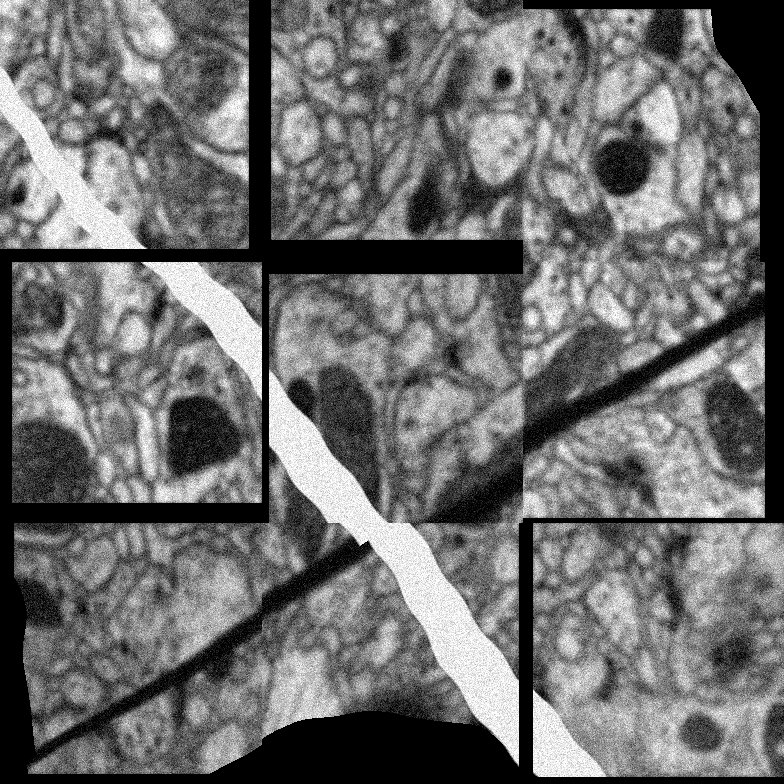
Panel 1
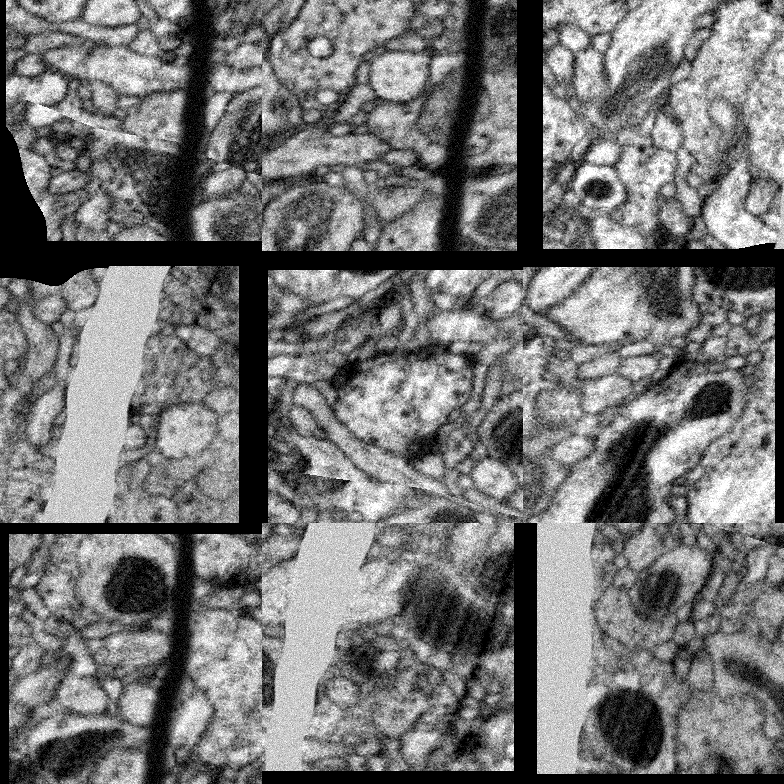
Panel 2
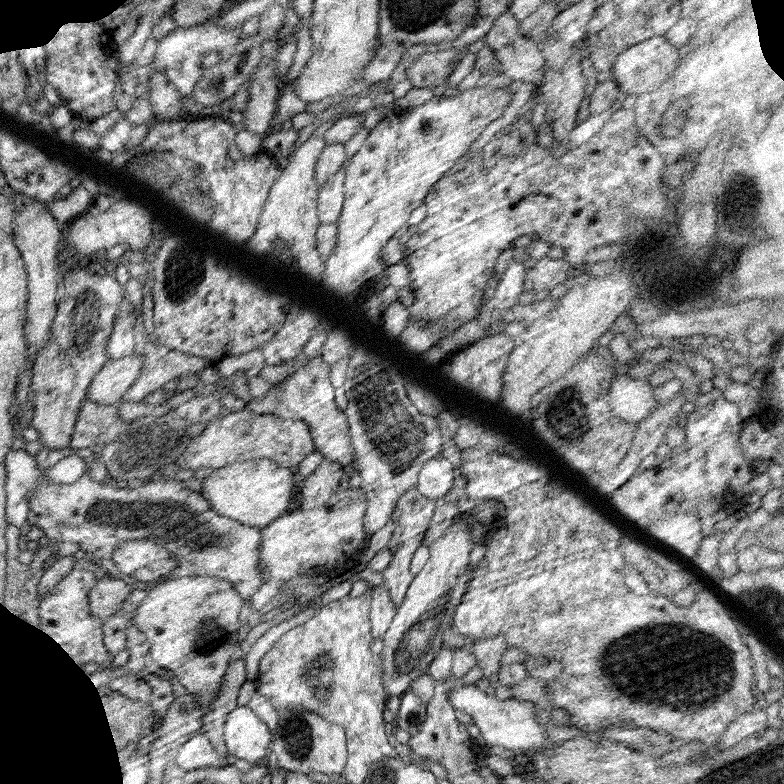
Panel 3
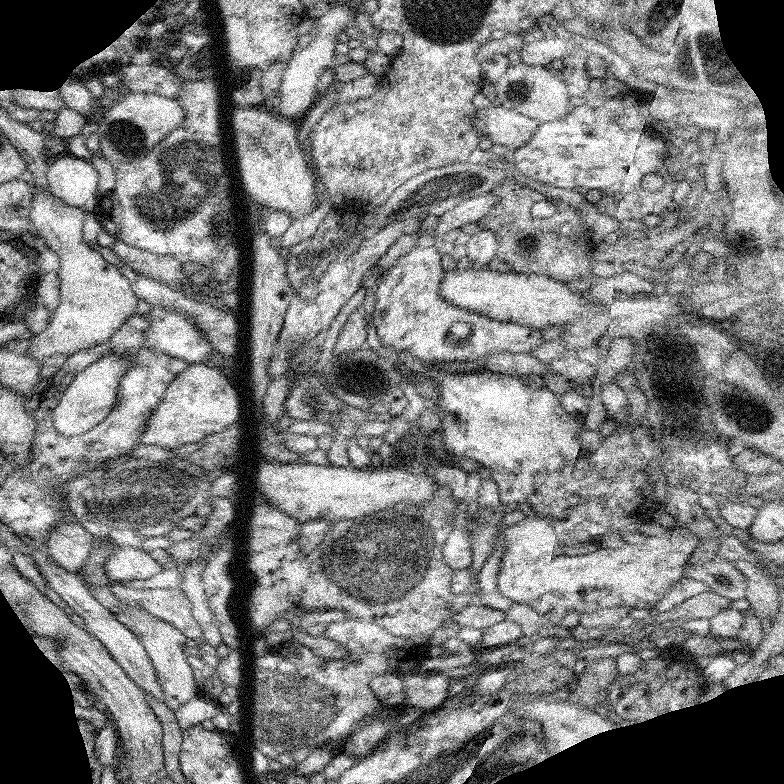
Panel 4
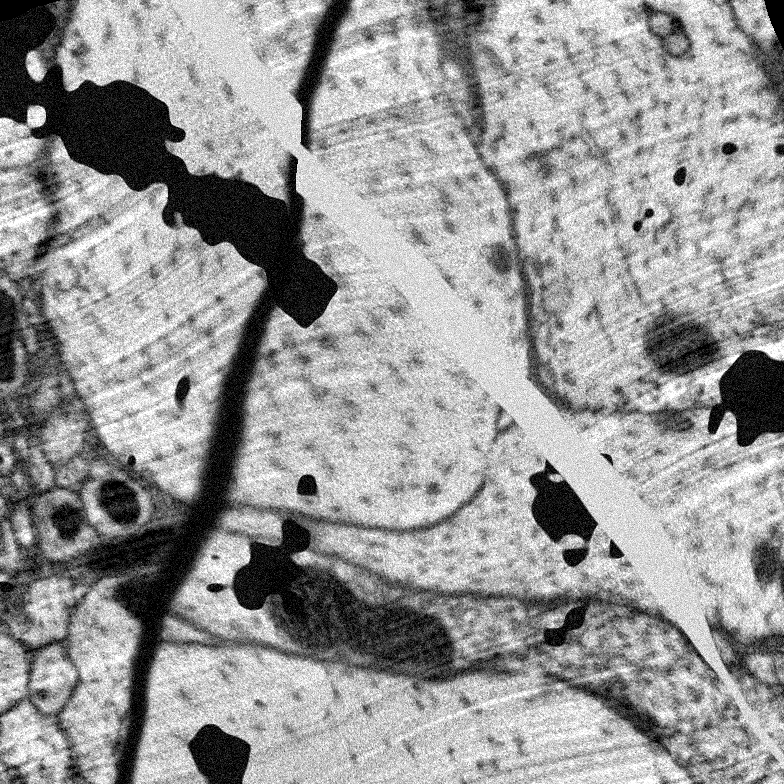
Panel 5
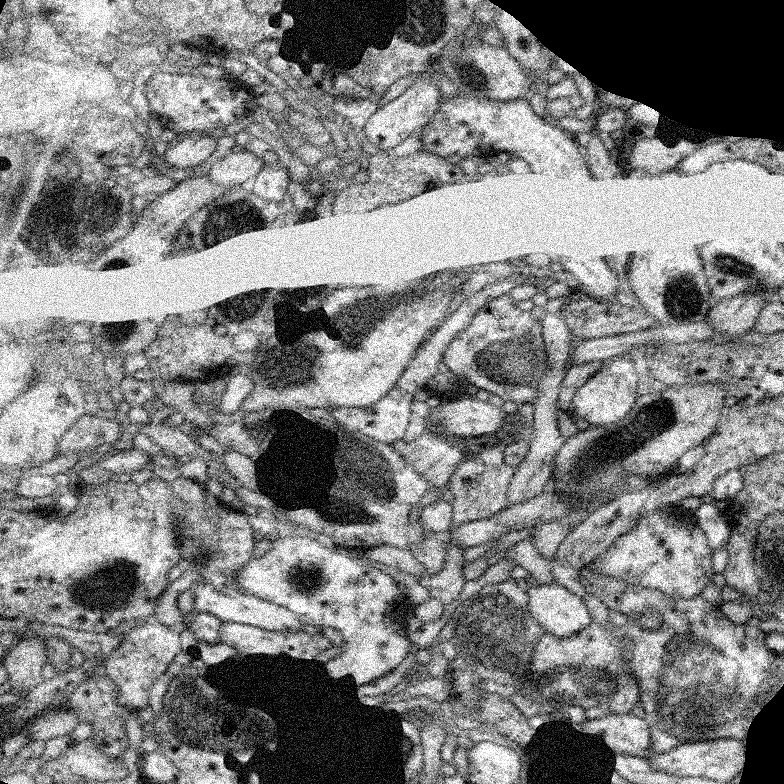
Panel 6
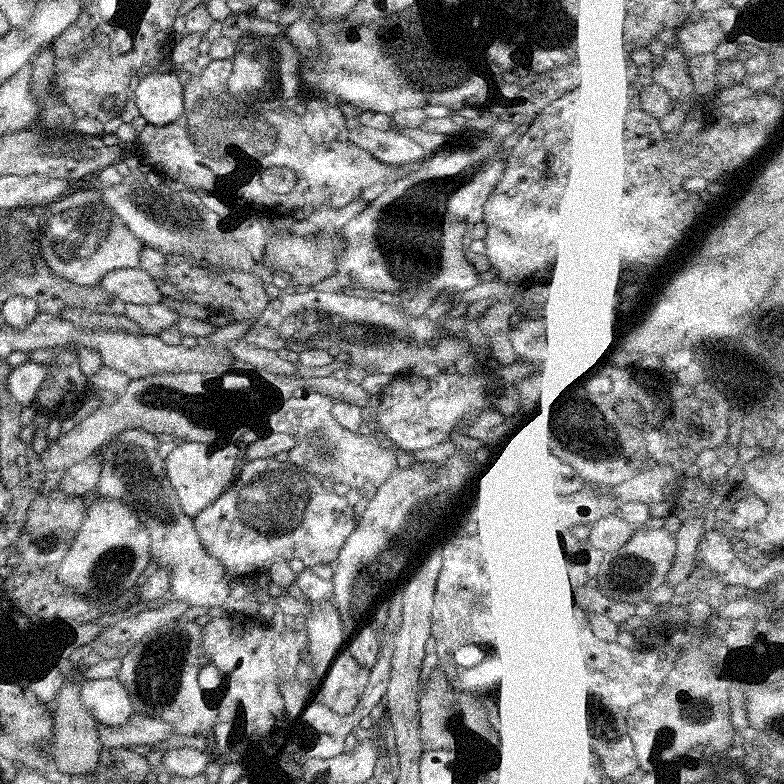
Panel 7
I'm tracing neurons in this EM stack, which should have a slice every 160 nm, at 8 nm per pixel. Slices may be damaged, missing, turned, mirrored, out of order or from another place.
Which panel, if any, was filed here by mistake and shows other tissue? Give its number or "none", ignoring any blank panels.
5

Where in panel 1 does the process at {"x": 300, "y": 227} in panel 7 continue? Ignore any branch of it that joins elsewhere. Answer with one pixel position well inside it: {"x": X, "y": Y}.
{"x": 206, "y": 198}

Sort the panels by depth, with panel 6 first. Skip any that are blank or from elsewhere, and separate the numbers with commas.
6, 1, 7, 2, 3, 4

